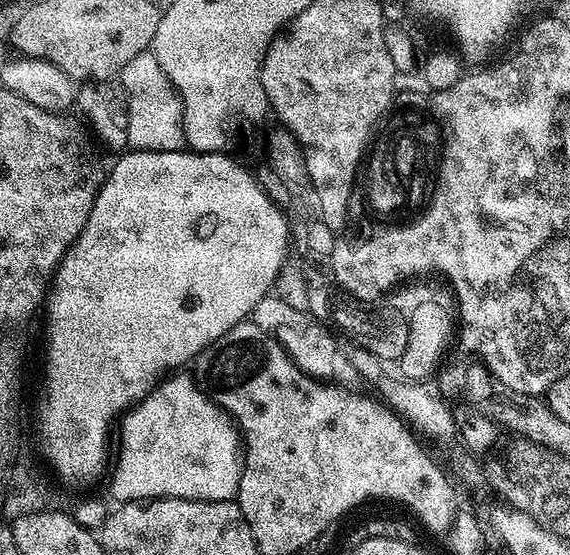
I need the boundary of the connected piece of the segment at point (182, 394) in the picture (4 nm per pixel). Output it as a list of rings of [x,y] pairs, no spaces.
[[[173,372],[162,378],[140,402],[124,411],[120,422],[117,463],[109,478],[114,503],[158,498],[205,502],[236,499],[243,461],[239,431],[188,373]]]

